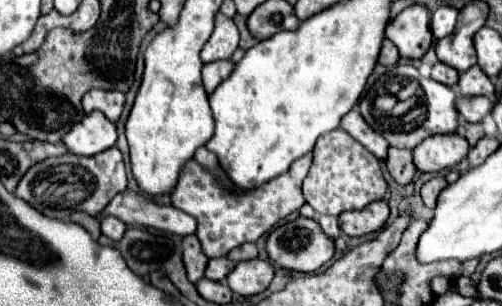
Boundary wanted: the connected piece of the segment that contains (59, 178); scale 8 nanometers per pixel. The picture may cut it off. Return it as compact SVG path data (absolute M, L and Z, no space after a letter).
M112 147L94 157L82 157L66 153L62 157L48 157L32 165L16 187L16 197L28 201L34 209L48 217L68 219L74 211L86 211L90 215L100 215L112 197L126 189L126 167L118 147Z

